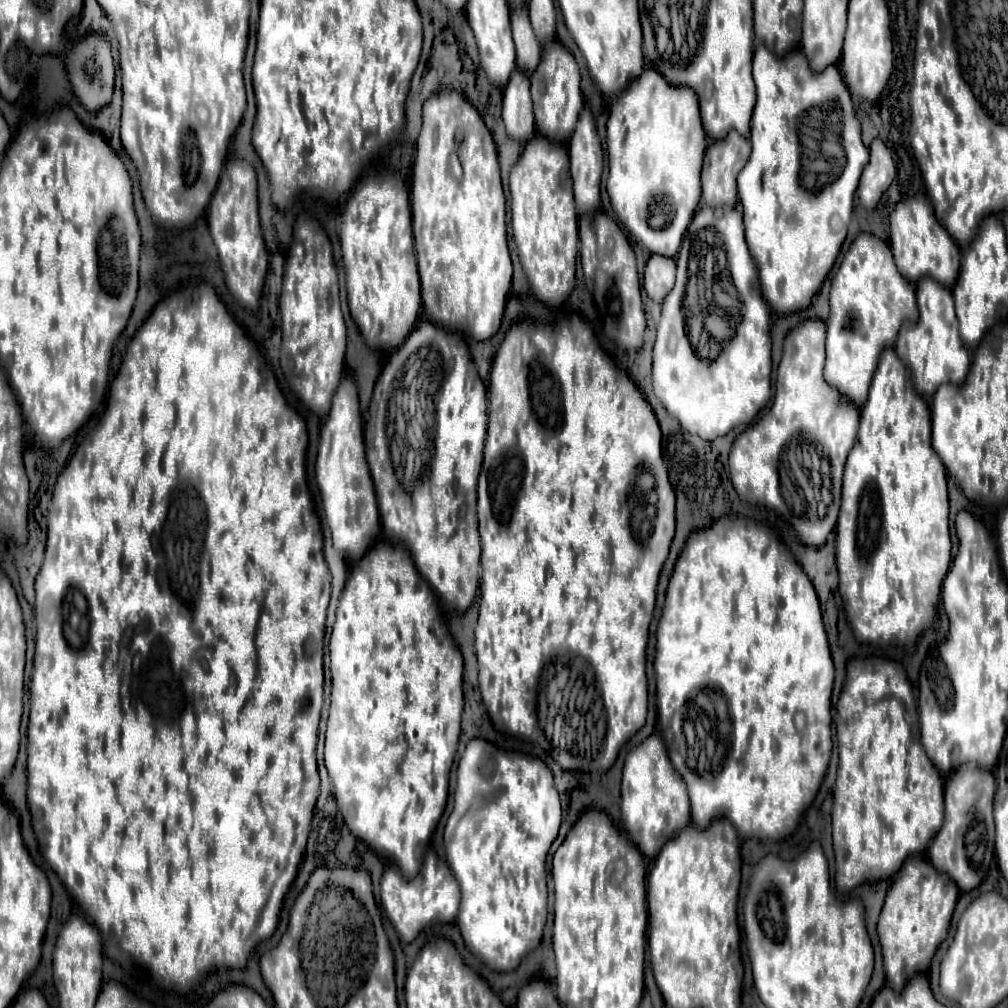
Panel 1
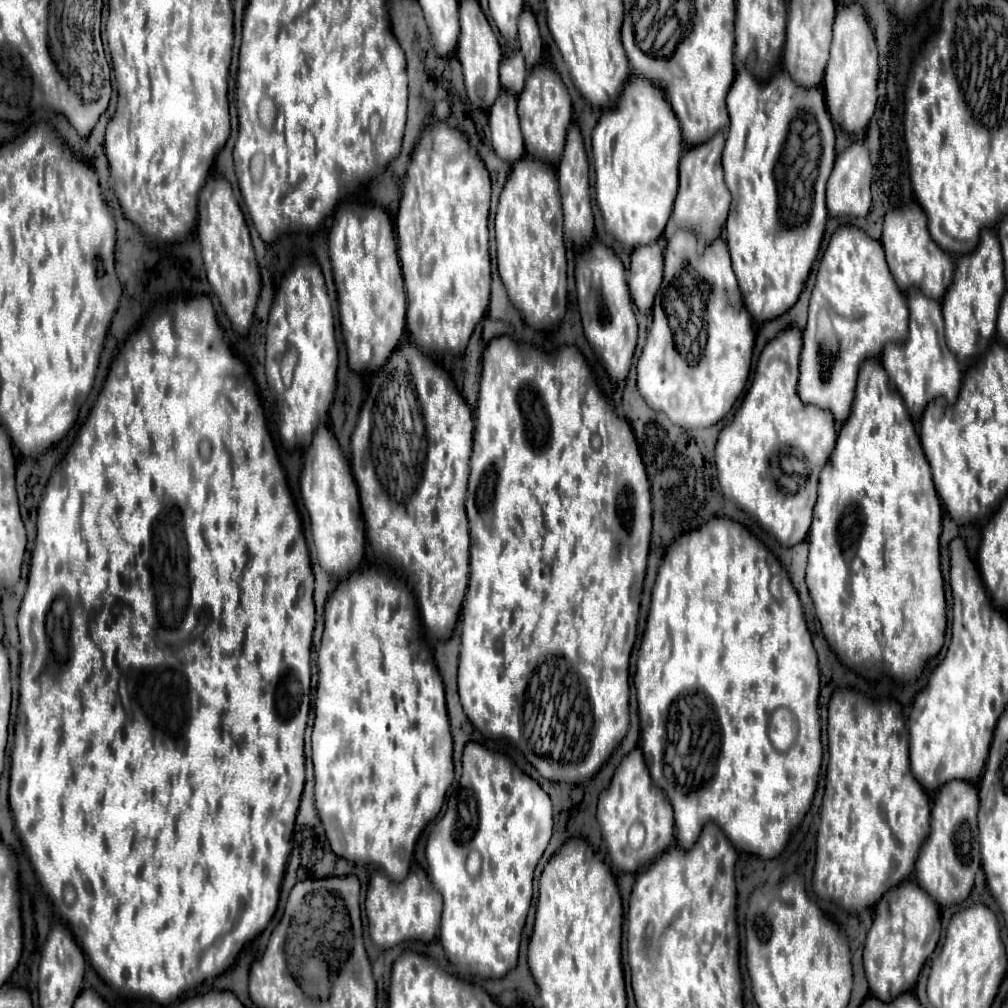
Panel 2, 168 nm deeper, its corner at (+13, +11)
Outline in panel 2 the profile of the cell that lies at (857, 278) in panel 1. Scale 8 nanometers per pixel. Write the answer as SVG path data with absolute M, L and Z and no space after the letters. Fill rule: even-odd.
M852 224L840 226L820 260L810 298L804 350L800 356L798 394L802 402L834 414L836 428L844 424L854 400L858 368L864 358L880 356L886 342L904 342L908 336L908 304L888 270L880 242ZM820 348L832 352L832 364L820 368Z

